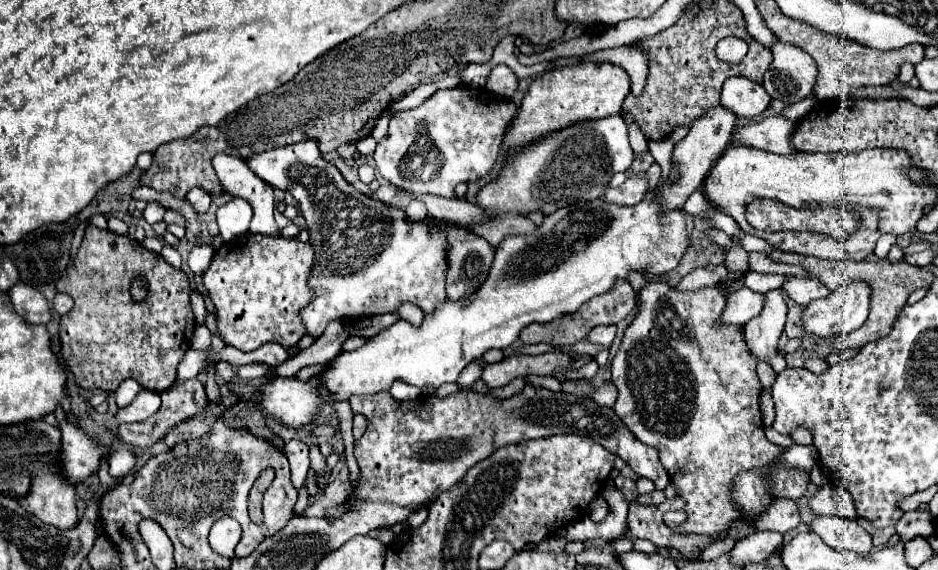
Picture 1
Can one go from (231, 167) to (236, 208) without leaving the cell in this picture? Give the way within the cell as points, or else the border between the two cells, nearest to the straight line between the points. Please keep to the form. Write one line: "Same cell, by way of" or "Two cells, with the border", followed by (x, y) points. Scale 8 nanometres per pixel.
Two cells, with the border (232, 197), (239, 197), (250, 202), (251, 208), (253, 209), (253, 217), (249, 226), (249, 232)

